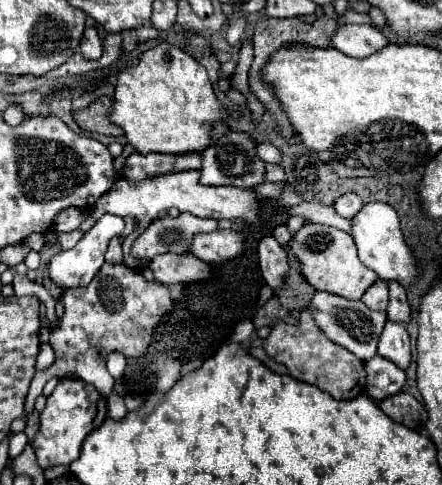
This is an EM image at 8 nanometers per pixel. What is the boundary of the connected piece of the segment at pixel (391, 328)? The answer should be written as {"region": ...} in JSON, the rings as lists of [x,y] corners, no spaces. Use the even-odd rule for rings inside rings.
{"region":[[[390,319],[386,321],[380,341],[378,341],[378,355],[394,361],[402,369],[406,369],[410,365],[410,359],[412,359],[410,337],[402,323],[396,323]]]}

